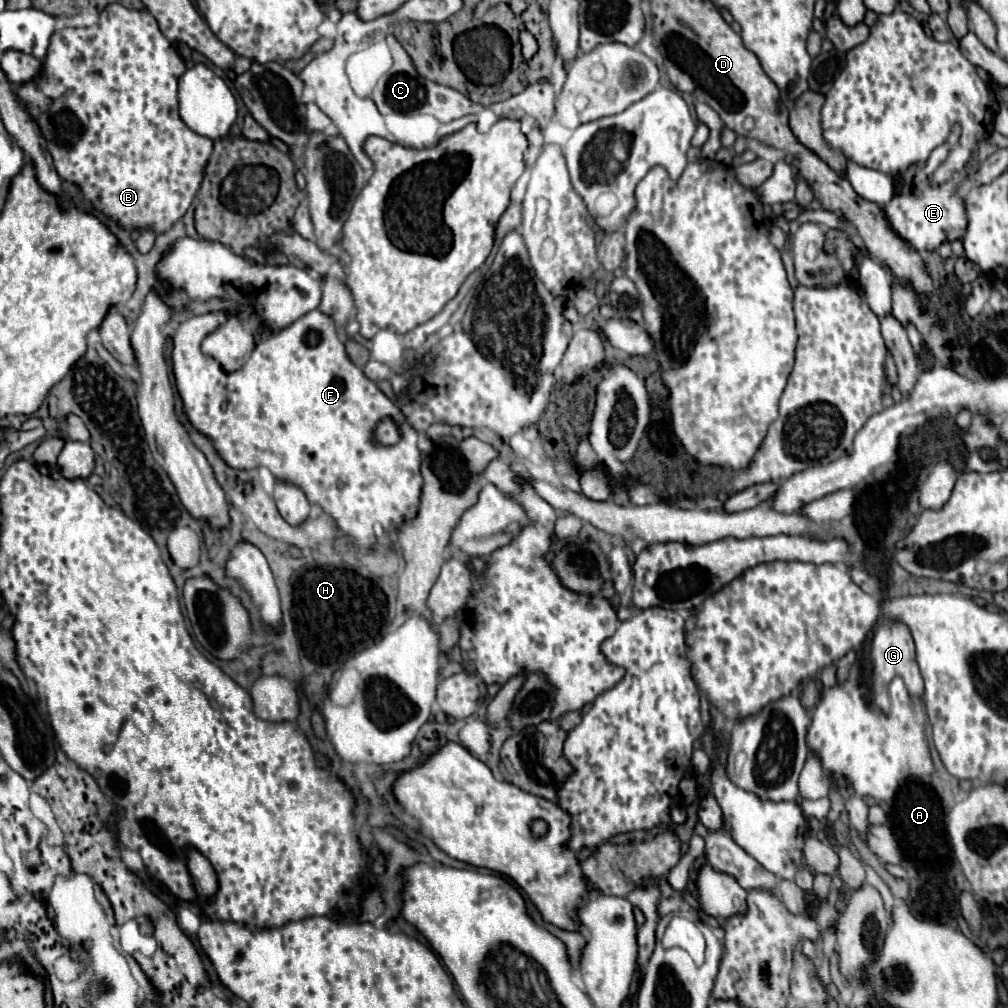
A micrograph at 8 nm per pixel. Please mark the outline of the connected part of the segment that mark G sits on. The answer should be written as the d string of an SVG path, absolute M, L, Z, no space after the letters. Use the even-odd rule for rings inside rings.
M885 622L877 628L873 640L871 640L871 662L873 662L873 702L881 712L889 712L889 696L887 696L887 684L893 678L903 678L909 696L913 702L923 698L923 678L919 674L919 666L915 660L915 644L909 634L909 628L897 622Z

